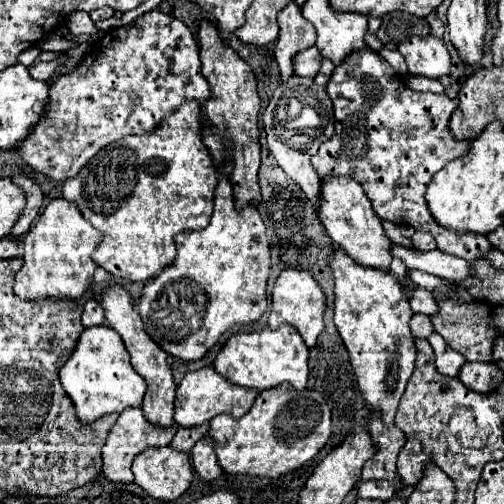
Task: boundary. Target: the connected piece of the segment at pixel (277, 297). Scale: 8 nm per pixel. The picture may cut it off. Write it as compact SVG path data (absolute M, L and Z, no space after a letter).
M285 269L273 287L271 293L271 313L269 313L269 329L277 329L279 325L293 325L303 337L305 345L311 349L323 331L323 313L325 313L325 295L317 281L307 271Z

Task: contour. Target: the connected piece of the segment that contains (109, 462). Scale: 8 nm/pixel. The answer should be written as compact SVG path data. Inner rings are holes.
M127 409L117 419L117 423L113 425L113 429L107 437L107 443L103 445L103 475L105 475L105 479L113 481L113 483L133 483L133 473L131 473L133 459L149 447L169 445L175 431L177 431L177 425L169 427L169 429L157 429L157 425L149 425L149 421L145 421L141 409Z

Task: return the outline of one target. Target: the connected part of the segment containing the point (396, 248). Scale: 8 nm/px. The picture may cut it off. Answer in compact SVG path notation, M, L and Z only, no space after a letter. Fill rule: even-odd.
M393 243L391 255L401 259L407 265L407 269L421 269L425 273L431 273L431 275L447 279L447 281L457 283L457 281L463 281L465 277L469 277L469 265L465 259L443 253L439 249L433 249L429 253L417 253L415 249L407 249L407 247Z

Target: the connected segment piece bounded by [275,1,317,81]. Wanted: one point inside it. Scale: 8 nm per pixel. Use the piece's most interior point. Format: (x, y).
(295, 34)

